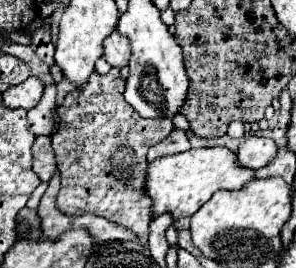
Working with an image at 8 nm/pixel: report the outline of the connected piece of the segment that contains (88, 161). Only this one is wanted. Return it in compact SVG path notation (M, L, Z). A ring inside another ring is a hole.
M110 68L104 76L92 74L84 88L72 90L64 98L58 114L60 128L52 136L52 148L62 174L62 188L56 198L58 210L70 216L104 216L130 228L146 242L150 224L150 198L142 190L148 166L146 152L174 130L172 120L142 118L124 100L124 80L118 68Z

